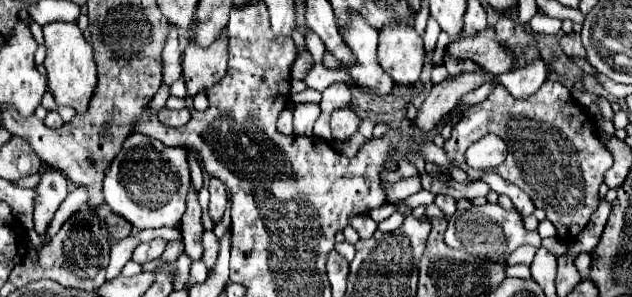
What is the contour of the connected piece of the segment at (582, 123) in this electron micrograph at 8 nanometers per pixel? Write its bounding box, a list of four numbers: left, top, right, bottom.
[444,79,612,243]

